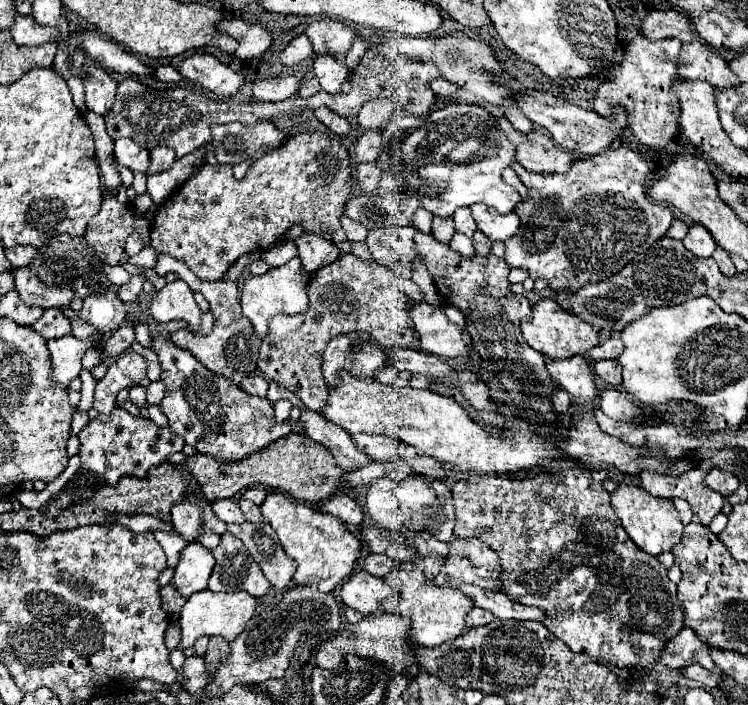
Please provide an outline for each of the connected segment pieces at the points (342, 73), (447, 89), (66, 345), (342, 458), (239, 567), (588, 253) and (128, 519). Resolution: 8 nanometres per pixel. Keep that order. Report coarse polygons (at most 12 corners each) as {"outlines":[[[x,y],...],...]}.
{"outlines":[[[320,55],[312,71],[320,87],[338,93],[346,65],[332,55]],[[446,79],[430,83],[436,97],[454,95],[456,85]],[[74,335],[48,341],[52,373],[68,383],[82,371],[82,355],[104,339]],[[304,409],[304,435],[326,445],[346,471],[374,461],[348,431]],[[220,535],[210,591],[268,593],[268,579],[238,537]],[[626,147],[528,187],[506,263],[576,293],[664,237]],[[116,515],[116,523],[144,531],[170,531],[172,523],[148,515]]]}

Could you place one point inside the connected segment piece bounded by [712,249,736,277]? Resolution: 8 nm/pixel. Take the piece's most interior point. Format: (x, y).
(722, 258)

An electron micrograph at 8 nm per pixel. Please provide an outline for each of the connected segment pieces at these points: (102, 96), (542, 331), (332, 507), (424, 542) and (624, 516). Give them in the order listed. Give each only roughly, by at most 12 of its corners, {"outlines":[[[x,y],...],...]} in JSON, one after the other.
{"outlines":[[[102,67],[84,75],[86,107],[98,115],[112,109],[116,81]],[[552,299],[534,305],[522,335],[550,359],[586,355],[600,343],[584,319]],[[332,495],[322,511],[350,527],[360,525],[362,507],[348,495]],[[402,533],[420,553],[426,577],[436,577],[448,543],[430,533]],[[642,487],[612,493],[622,527],[650,555],[680,543],[684,525],[668,499]]]}

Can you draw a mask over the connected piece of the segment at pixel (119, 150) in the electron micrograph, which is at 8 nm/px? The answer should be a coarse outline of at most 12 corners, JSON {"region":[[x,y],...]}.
{"region":[[132,139],[116,141],[116,161],[146,173],[150,151]]}

